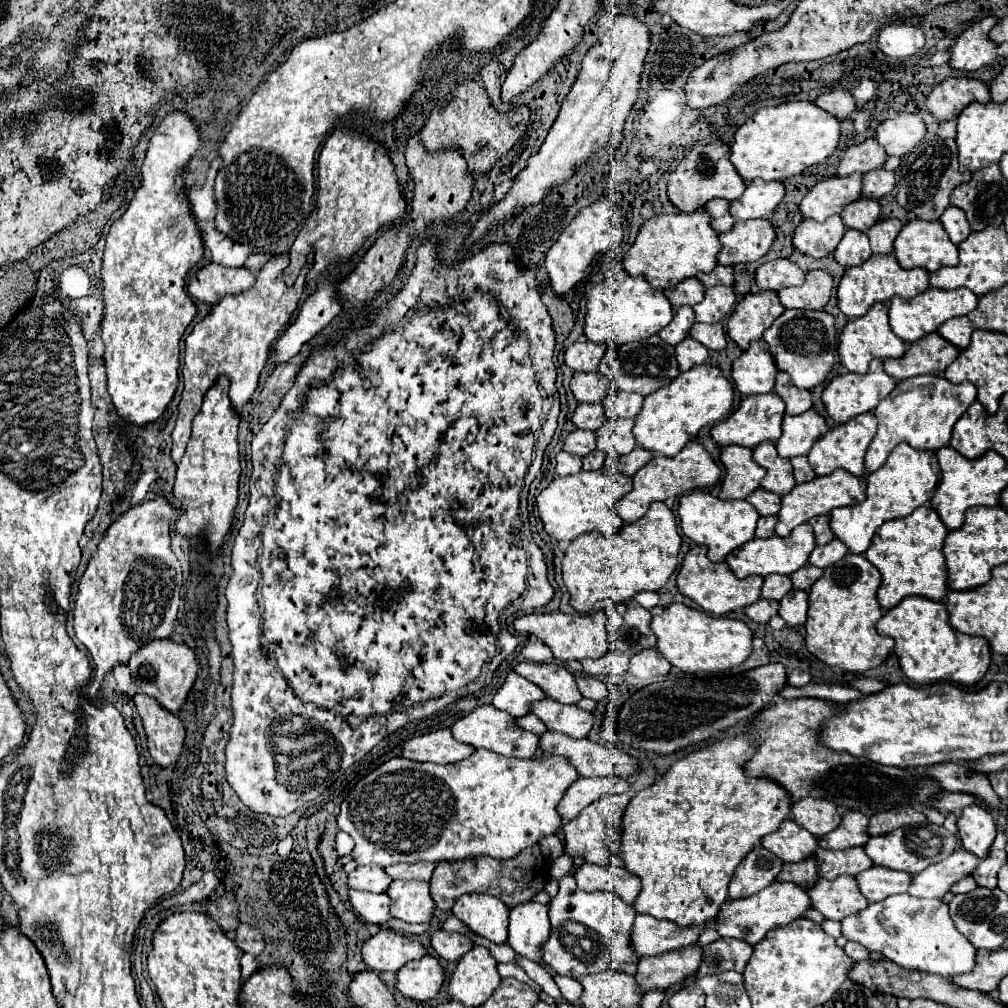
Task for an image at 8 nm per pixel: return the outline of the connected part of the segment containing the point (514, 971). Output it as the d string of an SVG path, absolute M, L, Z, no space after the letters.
M502 963L502 965L498 965L498 973L500 973L502 979L504 979L504 977L514 977L514 979L530 985L536 993L542 993L540 987L538 987L538 985L524 973L524 969L520 969L520 965L516 965L516 963Z

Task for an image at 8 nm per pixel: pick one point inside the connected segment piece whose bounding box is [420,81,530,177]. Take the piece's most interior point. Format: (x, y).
(467, 122)

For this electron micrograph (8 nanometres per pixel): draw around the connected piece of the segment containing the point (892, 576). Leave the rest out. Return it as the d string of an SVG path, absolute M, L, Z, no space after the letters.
M918 507L908 517L886 521L874 535L866 559L880 571L882 585L878 589L878 603L882 609L896 607L908 595L922 595L934 601L946 597L948 589L948 567L944 557L944 539L948 529L940 521L932 507Z

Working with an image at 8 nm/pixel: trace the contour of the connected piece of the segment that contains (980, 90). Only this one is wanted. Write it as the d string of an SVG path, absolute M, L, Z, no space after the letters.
M948 77L932 89L926 105L938 121L948 121L956 119L960 111L972 101L988 103L990 101L988 85L984 81L968 77Z

